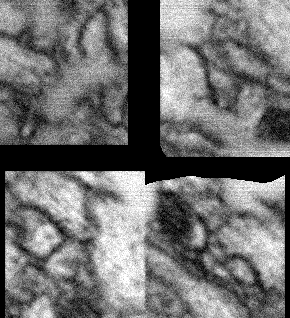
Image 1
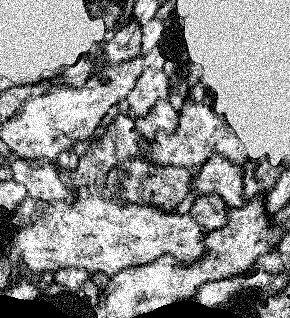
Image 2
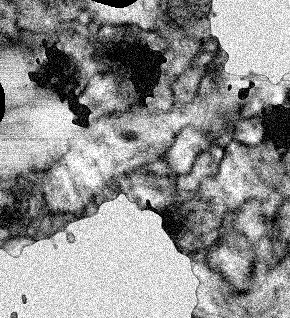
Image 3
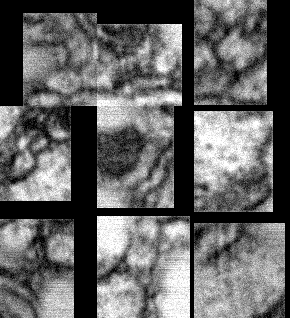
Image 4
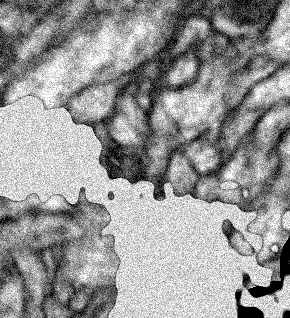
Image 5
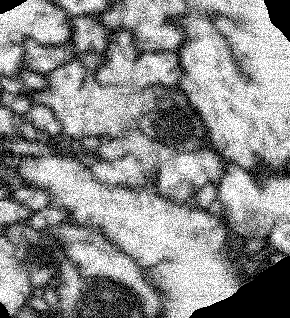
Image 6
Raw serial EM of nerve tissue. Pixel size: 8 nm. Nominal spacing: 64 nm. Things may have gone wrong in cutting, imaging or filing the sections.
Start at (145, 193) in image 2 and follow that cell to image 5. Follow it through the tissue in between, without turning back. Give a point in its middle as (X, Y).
(133, 173)

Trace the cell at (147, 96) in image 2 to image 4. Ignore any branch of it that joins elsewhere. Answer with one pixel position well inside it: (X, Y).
(17, 236)

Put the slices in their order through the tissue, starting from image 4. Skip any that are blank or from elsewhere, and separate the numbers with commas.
4, 1, 5, 6, 3, 2

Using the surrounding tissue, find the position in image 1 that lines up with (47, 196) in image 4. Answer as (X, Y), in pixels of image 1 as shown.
(269, 242)

